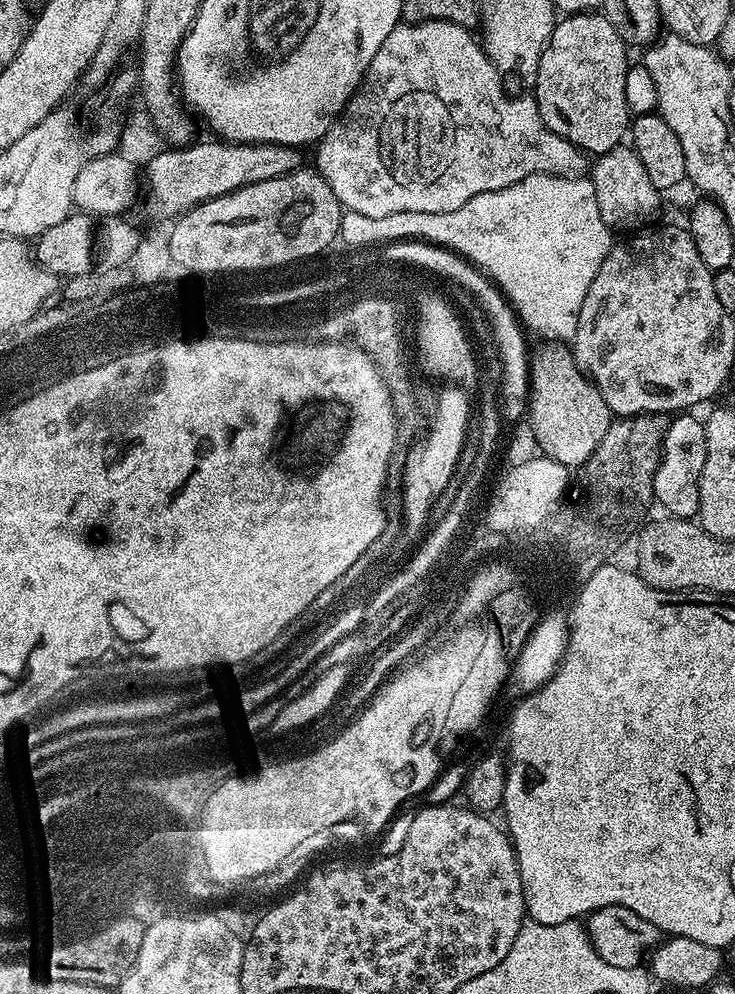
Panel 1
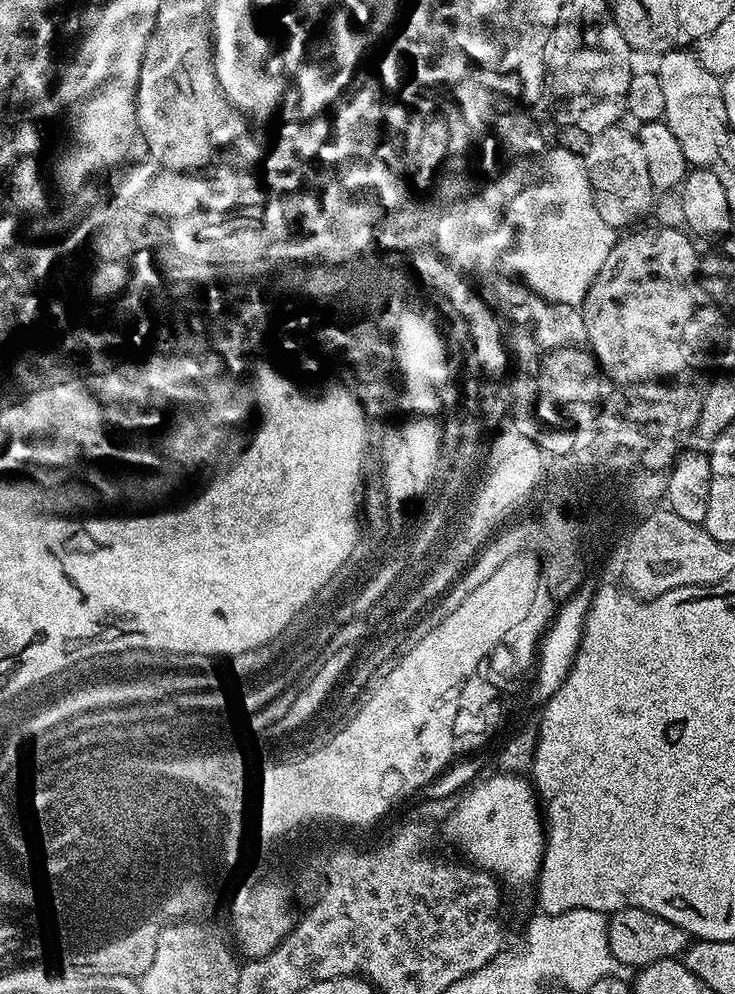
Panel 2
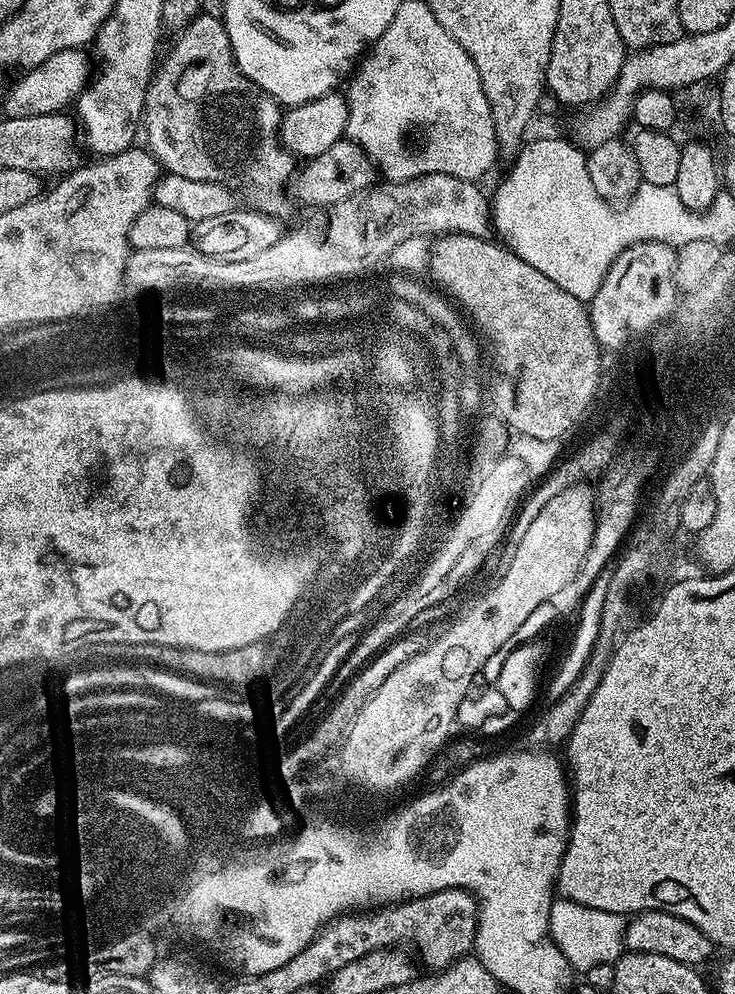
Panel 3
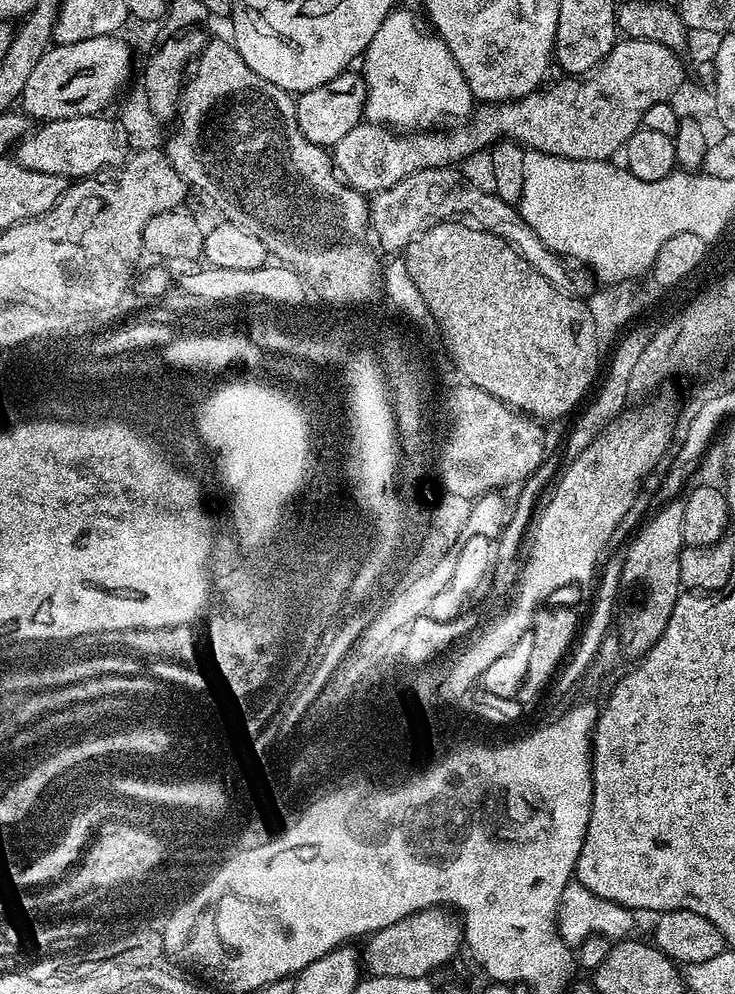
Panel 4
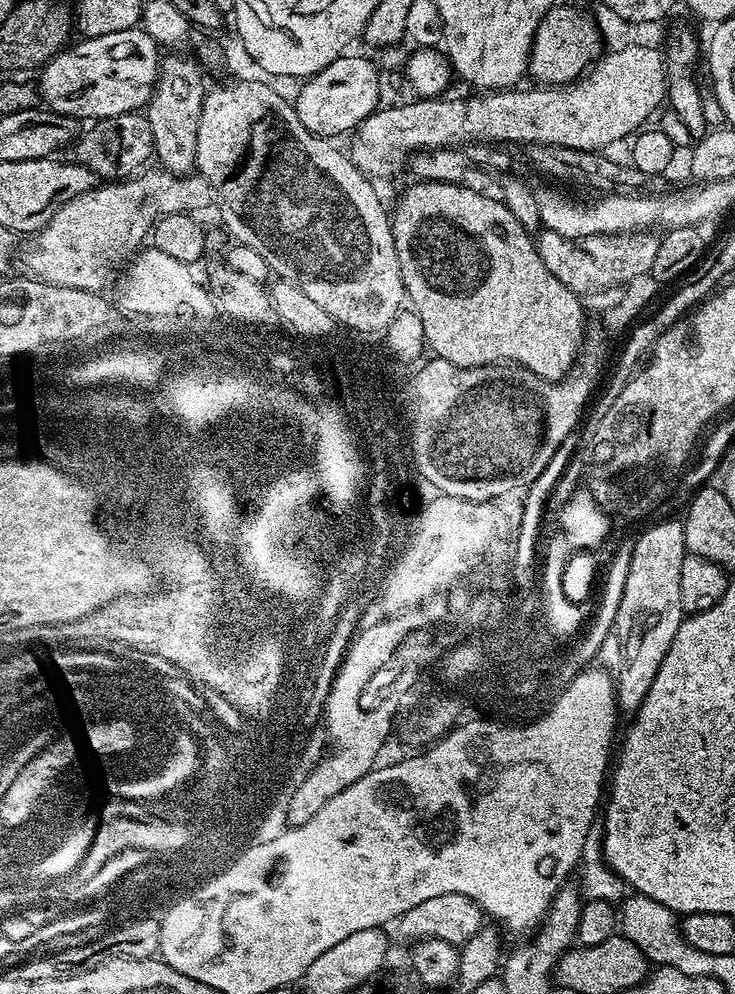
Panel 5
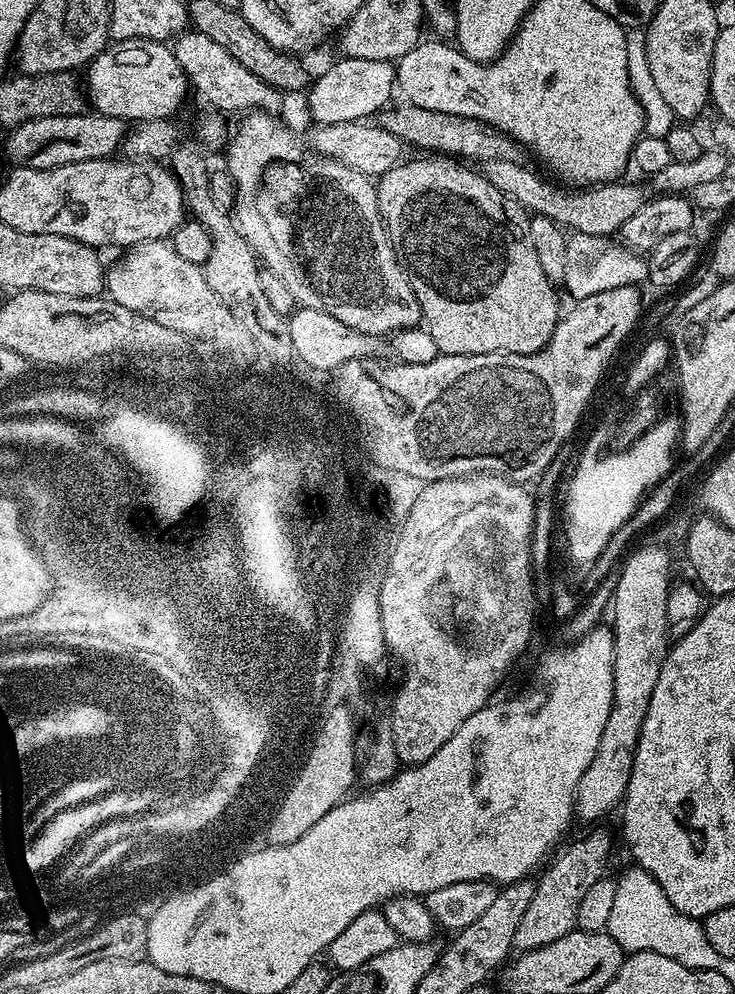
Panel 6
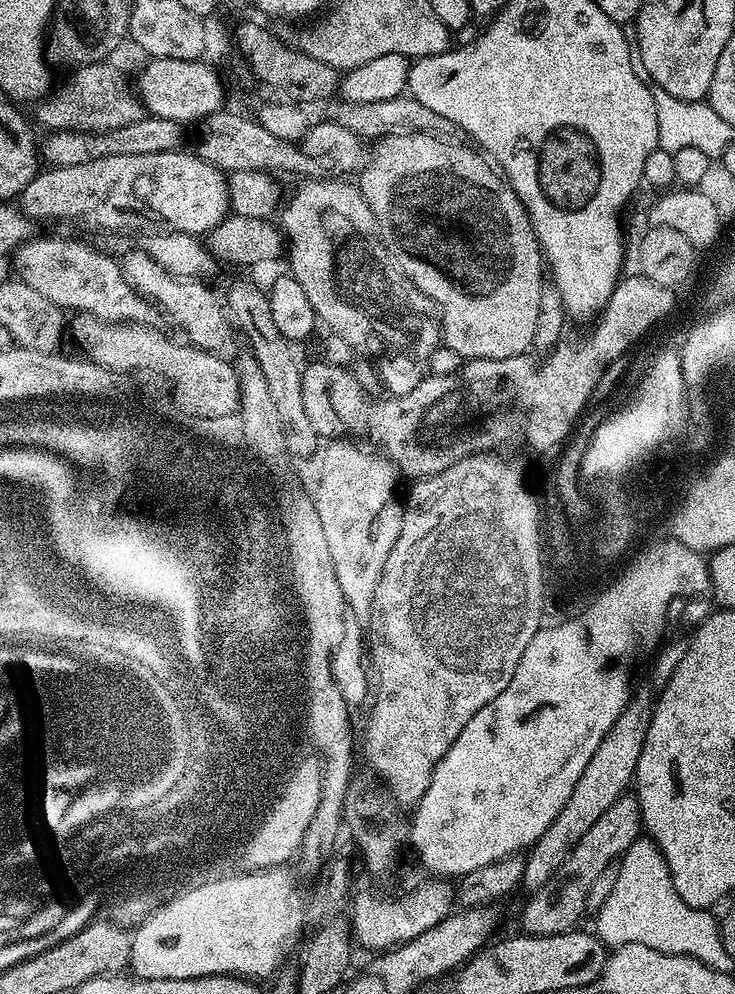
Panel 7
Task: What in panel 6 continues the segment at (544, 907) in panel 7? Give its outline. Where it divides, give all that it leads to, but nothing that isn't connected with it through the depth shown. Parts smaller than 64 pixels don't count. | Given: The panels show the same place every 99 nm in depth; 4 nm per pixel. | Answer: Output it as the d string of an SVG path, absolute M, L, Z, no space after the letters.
M596 830L585 831L588 833L585 834L584 840L574 841L556 861L553 859L547 865L548 872L539 873L534 899L530 901L526 914L522 914L522 922L518 922L518 931L514 933L512 947L517 953L529 952L550 942L558 942L558 938L570 934L577 927L576 919L582 898L590 886L605 875L604 867L612 856L611 838L604 832L592 831Z

